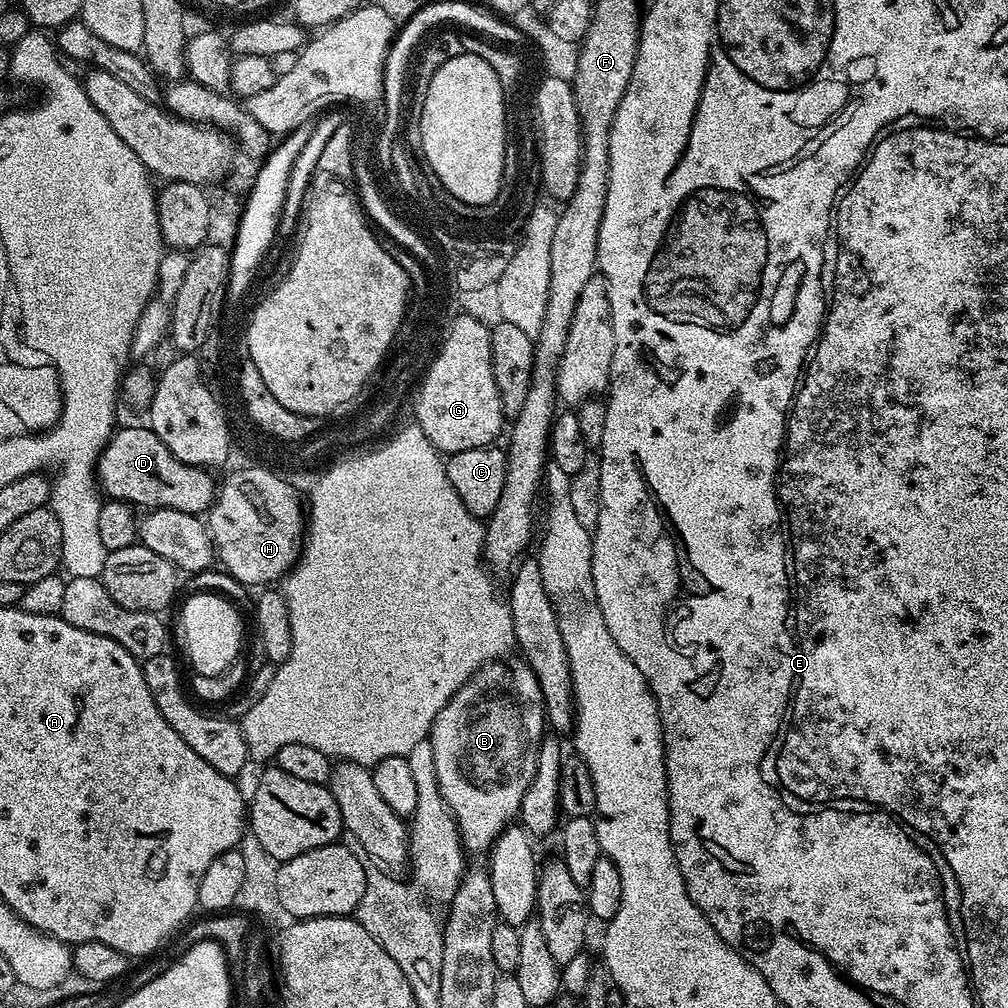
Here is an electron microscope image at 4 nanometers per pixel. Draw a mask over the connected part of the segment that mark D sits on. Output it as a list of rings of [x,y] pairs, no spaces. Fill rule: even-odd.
[[[147,426],[141,428],[117,427],[102,450],[96,464],[96,479],[103,495],[110,500],[123,500],[141,509],[173,508],[183,512],[207,513],[216,499],[217,481],[212,481],[213,473],[206,468],[195,468],[183,464]]]

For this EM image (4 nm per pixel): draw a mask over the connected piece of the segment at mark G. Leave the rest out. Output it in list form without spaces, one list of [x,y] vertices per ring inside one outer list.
[[[457,315],[448,337],[419,381],[415,423],[441,453],[486,448],[497,443],[500,427],[506,424],[504,407],[494,382],[490,358],[490,328],[467,315]]]

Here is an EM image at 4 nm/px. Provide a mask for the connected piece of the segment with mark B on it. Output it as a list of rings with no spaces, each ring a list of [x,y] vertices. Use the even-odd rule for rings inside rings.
[[[493,662],[478,669],[467,682],[446,702],[446,706],[434,718],[430,733],[434,750],[434,774],[438,774],[438,786],[446,806],[456,817],[460,842],[465,853],[487,853],[492,843],[504,829],[519,817],[522,798],[534,782],[538,770],[540,744],[546,735],[546,717],[543,692],[531,666],[525,662],[508,664]]]

